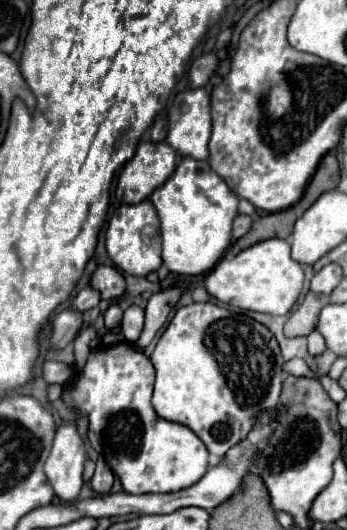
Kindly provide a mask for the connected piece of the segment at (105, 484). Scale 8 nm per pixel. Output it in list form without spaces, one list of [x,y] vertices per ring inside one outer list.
[[[98,459],[94,477],[88,481],[88,487],[90,487],[92,491],[96,491],[98,495],[106,495],[106,493],[112,489],[112,483],[114,483],[112,471],[108,469],[108,465],[106,465],[104,459]]]

